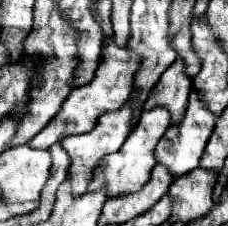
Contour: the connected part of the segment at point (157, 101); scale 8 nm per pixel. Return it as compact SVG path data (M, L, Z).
M176 59L152 87L144 107L166 107L172 113L172 123L178 123L186 111L186 99L190 93L192 81L186 75L186 65L182 59Z

